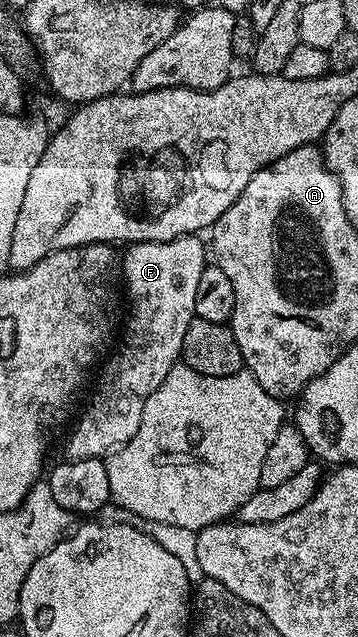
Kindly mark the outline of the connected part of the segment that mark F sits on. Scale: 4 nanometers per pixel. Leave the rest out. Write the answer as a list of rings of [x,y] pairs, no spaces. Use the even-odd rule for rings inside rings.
[[[198,235],[177,237],[164,243],[136,243],[129,246],[120,257],[120,273],[126,276],[126,289],[130,292],[130,318],[126,321],[126,330],[122,333],[122,346],[118,354],[106,365],[102,378],[93,386],[89,394],[90,406],[82,413],[78,426],[70,433],[66,441],[67,458],[79,461],[89,457],[105,458],[121,445],[126,445],[132,435],[136,435],[136,427],[140,427],[140,419],[144,415],[144,403],[156,387],[168,379],[168,371],[179,364],[184,343],[184,331],[194,322],[196,307],[196,286],[200,283],[200,275],[208,264],[208,249],[202,246],[203,238]]]

